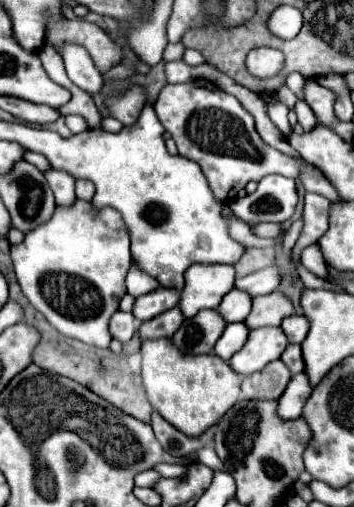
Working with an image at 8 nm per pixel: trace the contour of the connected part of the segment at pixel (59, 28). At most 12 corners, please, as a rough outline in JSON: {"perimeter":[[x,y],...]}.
{"perimeter":[[85,19],[49,21],[45,37],[55,51],[85,47],[99,73],[121,61],[121,47]]}

